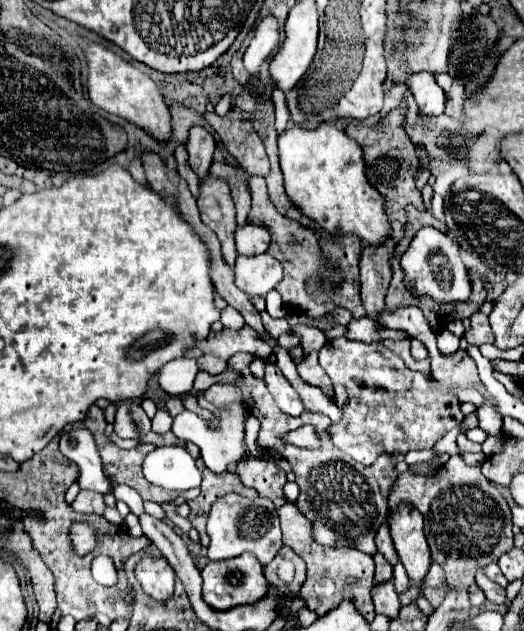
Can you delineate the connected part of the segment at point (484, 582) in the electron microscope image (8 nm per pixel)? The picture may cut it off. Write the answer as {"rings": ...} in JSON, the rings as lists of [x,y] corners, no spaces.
{"rings":[[[483,568],[477,570],[477,586],[485,592],[487,600],[493,604],[501,604],[505,600],[505,588],[501,588],[499,584],[495,584],[493,580],[489,580],[483,572]]]}

